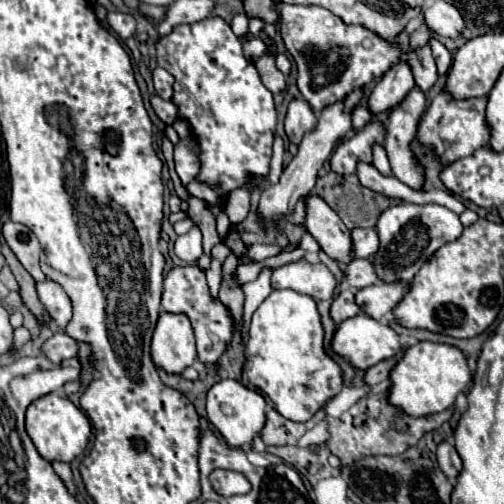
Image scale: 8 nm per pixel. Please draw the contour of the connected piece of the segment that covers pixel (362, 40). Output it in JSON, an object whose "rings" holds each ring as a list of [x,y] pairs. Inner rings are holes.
{"rings":[[[281,2],[275,8],[277,8],[279,16],[281,16],[281,36],[283,36],[283,42],[285,42],[289,54],[293,56],[293,60],[297,64],[297,86],[299,86],[303,98],[315,110],[315,114],[321,112],[325,106],[341,100],[349,92],[367,86],[375,78],[381,78],[391,66],[395,66],[399,62],[409,64],[409,68],[413,72],[413,78],[415,78],[415,84],[423,92],[427,92],[437,82],[437,78],[439,78],[435,60],[433,60],[431,50],[429,50],[429,44],[425,44],[425,46],[421,46],[417,50],[401,52],[395,40],[383,40],[375,32],[369,32],[365,26],[345,24],[339,16],[333,16],[333,12],[329,12],[329,10],[321,8],[321,6],[293,6],[293,4]],[[309,46],[315,52],[325,54],[325,62],[329,66],[337,66],[337,64],[345,62],[345,70],[341,74],[337,74],[337,78],[331,80],[325,86],[315,84],[311,68],[307,68],[307,56],[303,54],[303,50],[309,48]]]}

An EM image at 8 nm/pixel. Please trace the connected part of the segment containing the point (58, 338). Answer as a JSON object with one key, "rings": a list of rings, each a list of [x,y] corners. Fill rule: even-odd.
{"rings":[[[57,332],[43,344],[41,352],[51,362],[61,362],[61,360],[73,358],[77,354],[77,342],[71,336],[67,336],[65,332]]]}

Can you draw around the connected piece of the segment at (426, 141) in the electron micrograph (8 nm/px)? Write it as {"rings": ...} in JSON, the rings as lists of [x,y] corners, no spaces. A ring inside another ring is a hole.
{"rings":[[[449,92],[437,94],[419,124],[417,130],[419,142],[433,154],[439,154],[441,164],[451,164],[457,158],[473,154],[477,148],[489,142],[489,124],[485,120],[485,106],[487,106],[487,96],[457,100],[449,96]]]}

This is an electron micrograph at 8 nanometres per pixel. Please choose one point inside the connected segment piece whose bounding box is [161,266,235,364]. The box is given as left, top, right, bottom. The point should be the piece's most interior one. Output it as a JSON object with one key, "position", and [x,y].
{"position":[185,291]}

